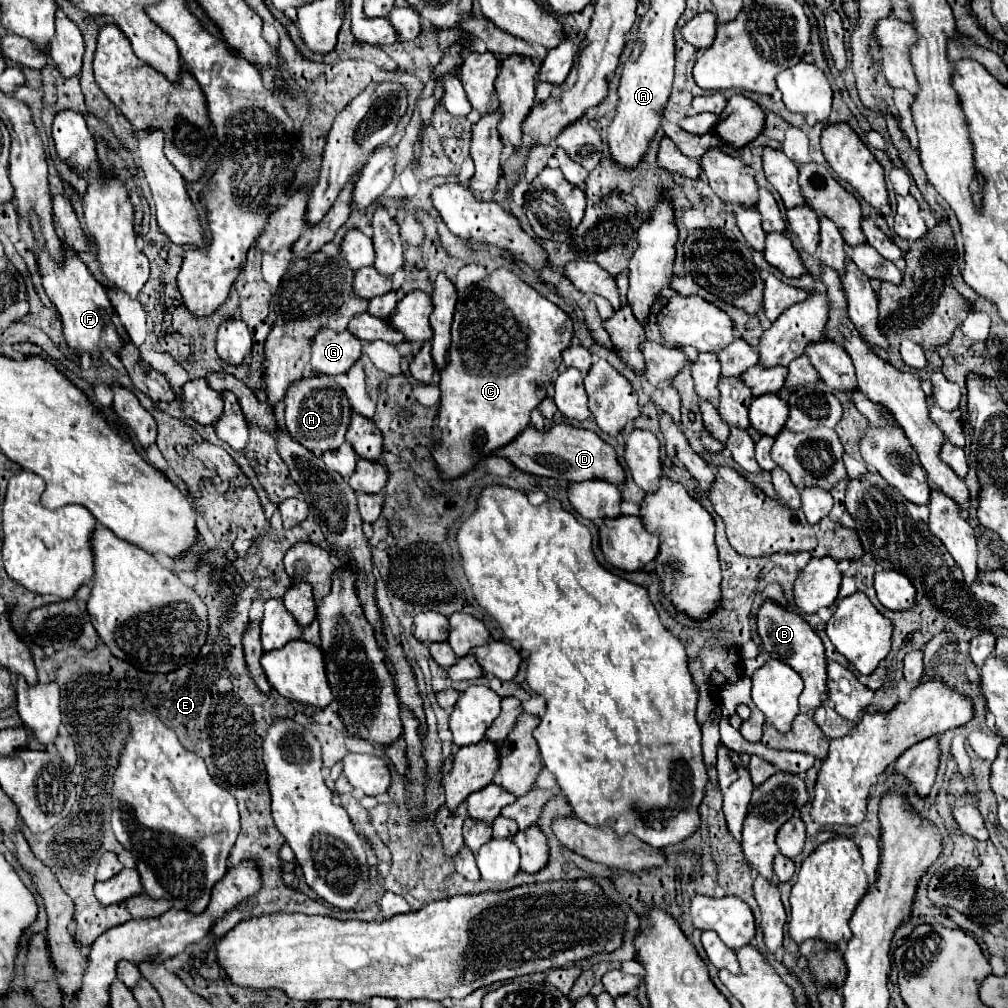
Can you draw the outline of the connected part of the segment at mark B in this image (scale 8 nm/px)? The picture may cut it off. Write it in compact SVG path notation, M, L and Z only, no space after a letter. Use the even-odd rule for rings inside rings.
M766 602L758 610L758 634L762 638L764 648L768 650L768 654L772 658L788 664L790 668L794 668L802 676L802 680L804 680L804 692L800 694L800 706L802 708L806 708L808 712L814 712L824 702L828 702L828 672L826 672L828 662L826 662L826 654L824 654L822 640L808 626L808 622L804 622L794 612L778 608L772 602Z

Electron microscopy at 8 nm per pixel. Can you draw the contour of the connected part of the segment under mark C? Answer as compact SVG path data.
M506 268L494 270L460 294L452 320L448 364L440 372L442 400L438 426L442 438L434 448L434 460L444 478L462 476L474 468L482 456L490 456L492 450L510 444L530 424L530 412L544 400L550 378L562 362L562 352L570 346L570 338L572 318Z

